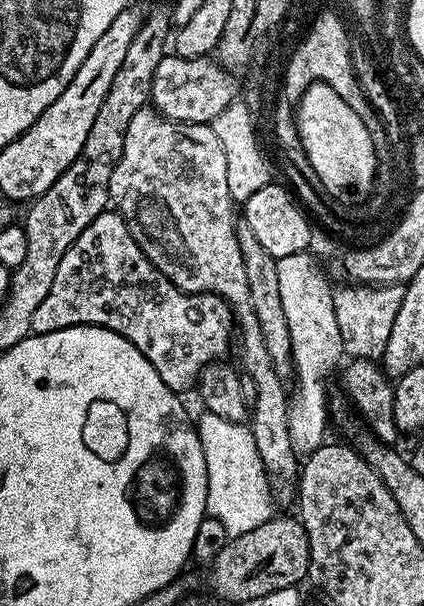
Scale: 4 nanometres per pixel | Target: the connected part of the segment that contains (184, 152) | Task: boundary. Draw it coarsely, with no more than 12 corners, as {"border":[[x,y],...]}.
{"border":[[133,115],[109,201],[183,293],[231,306],[272,494],[296,496],[289,389],[253,315],[210,124]]}

